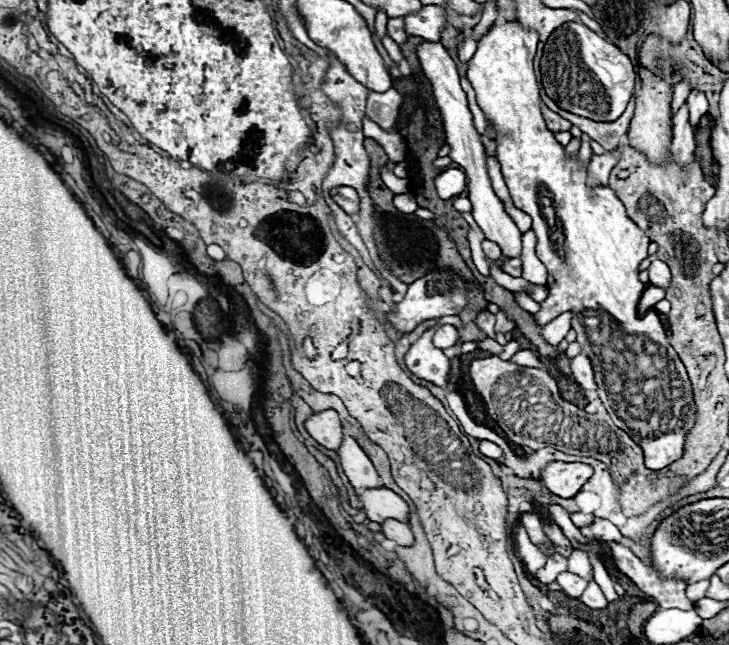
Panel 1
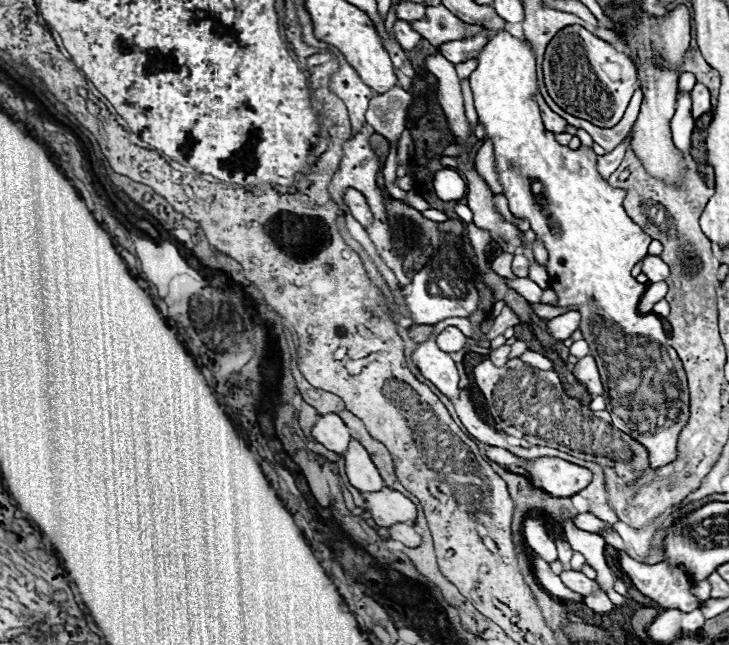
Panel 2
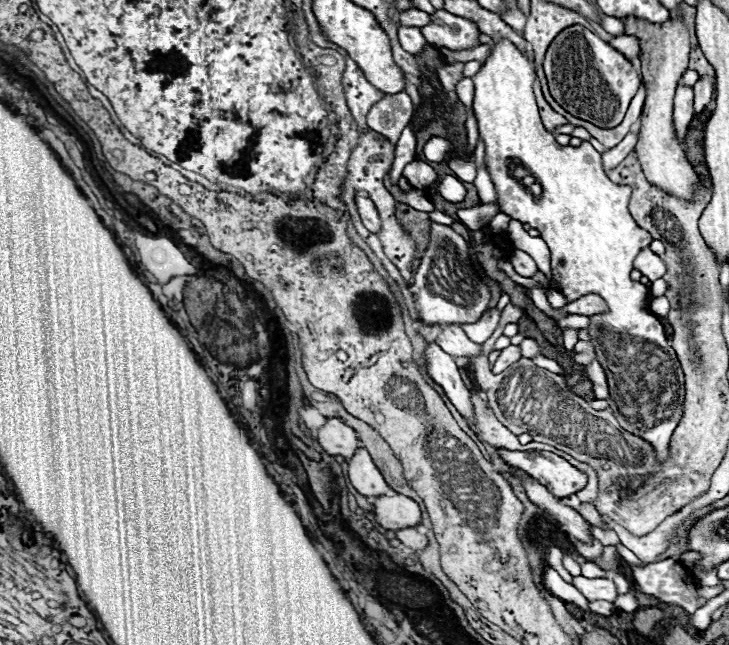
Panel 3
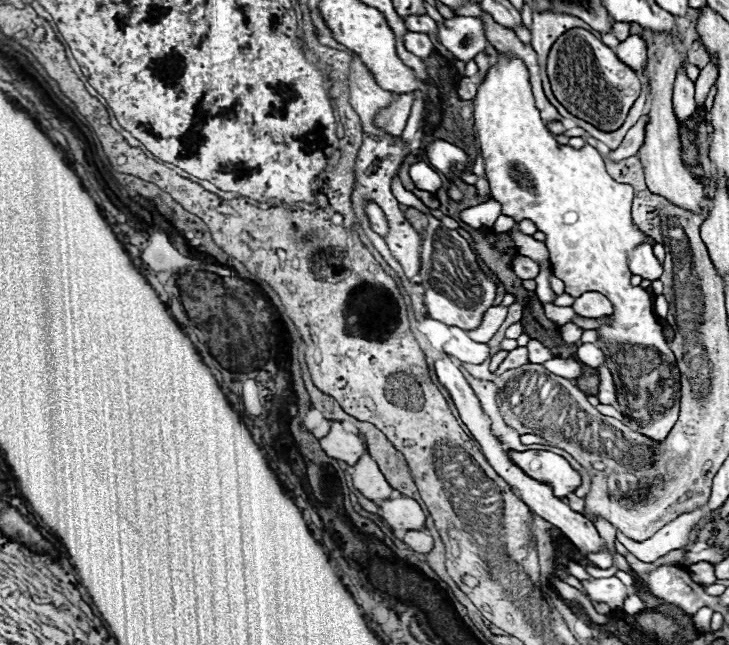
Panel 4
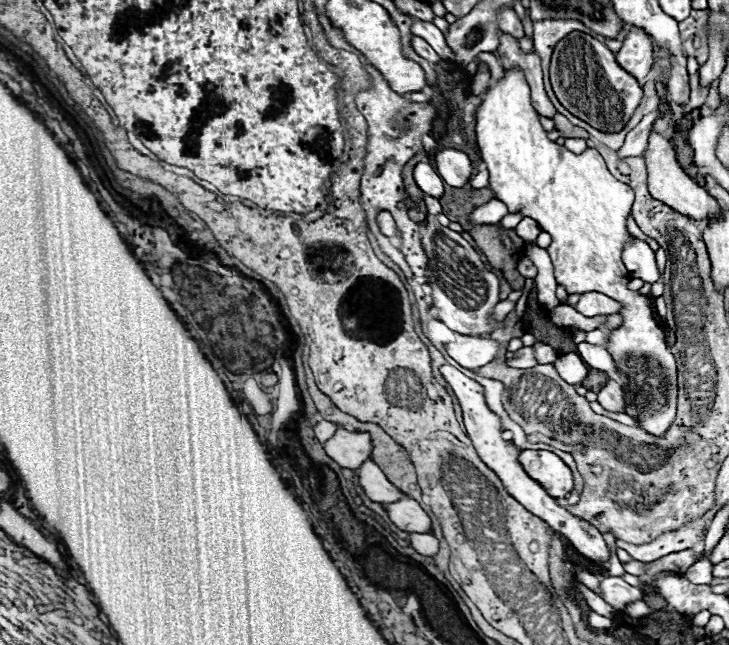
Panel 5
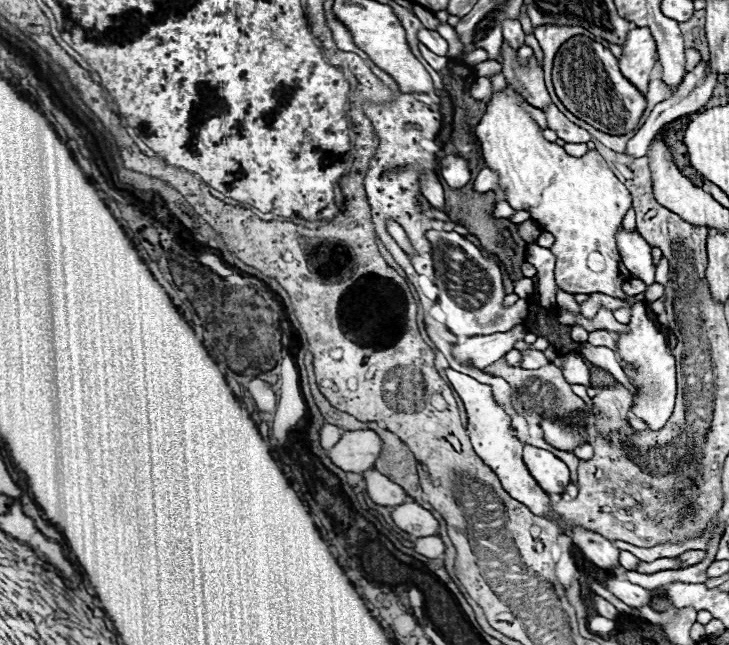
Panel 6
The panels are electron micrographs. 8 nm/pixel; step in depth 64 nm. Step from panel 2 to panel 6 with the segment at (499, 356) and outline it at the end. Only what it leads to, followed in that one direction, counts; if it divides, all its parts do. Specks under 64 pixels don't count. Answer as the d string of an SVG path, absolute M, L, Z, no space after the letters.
M522 350L522 360L520 360L522 368L536 370L536 368L542 368L544 364L548 364L548 360L540 350Z

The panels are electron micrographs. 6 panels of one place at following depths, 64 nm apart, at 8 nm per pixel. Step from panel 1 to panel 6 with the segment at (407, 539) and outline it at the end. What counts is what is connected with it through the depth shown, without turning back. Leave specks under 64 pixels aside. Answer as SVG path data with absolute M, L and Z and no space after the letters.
M420 536L420 538L412 538L412 542L414 542L414 550L426 558L440 558L444 554L444 544L438 536Z

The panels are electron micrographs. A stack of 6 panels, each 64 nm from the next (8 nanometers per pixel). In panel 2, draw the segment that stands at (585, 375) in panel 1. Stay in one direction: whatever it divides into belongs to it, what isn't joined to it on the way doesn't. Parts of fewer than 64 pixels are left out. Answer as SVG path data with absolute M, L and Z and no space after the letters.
M584 356L580 358L574 368L572 368L574 376L588 388L590 394L602 394L602 384L600 384L600 374L596 372L596 362L592 360L592 356Z

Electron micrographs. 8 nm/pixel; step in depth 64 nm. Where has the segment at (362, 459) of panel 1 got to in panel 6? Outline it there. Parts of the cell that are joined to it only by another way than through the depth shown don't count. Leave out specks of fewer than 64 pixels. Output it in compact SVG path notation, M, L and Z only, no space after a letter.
M368 468L364 472L364 482L366 482L366 492L368 496L380 504L380 506L392 506L392 504L402 504L408 494L394 484L392 480L388 480L384 474L380 474L376 468Z

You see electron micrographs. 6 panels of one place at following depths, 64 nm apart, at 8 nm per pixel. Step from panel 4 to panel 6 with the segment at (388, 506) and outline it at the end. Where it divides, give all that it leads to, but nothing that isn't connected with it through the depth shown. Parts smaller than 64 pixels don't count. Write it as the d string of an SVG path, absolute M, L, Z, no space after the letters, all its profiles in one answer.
M408 500L404 504L398 504L392 508L392 518L396 526L406 530L408 534L414 536L434 536L438 534L438 522L436 518L424 510L420 504L414 500Z

